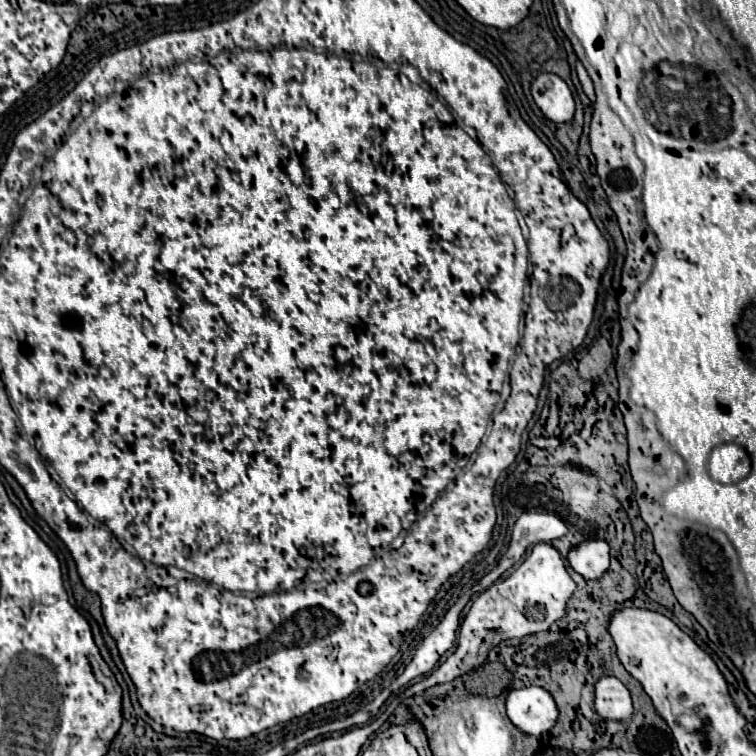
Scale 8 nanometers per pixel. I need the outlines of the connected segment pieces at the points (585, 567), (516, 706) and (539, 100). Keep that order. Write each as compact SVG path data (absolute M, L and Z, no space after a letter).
M603 539L583 541L569 551L567 559L585 579L599 579L609 569L609 545Z
M541 687L511 689L507 693L507 715L511 723L527 735L541 735L557 721L557 705Z
M541 73L531 85L531 95L537 107L553 123L571 121L575 115L575 101L569 85L553 73Z

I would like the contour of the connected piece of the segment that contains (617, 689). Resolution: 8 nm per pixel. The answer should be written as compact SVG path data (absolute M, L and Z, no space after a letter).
M603 677L595 685L595 709L603 719L628 720L633 715L631 695L615 677Z

